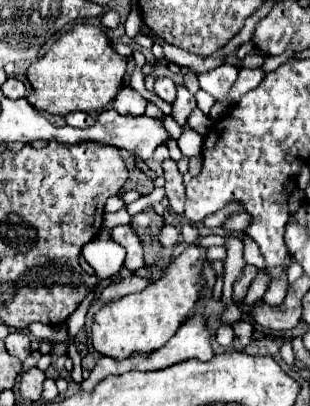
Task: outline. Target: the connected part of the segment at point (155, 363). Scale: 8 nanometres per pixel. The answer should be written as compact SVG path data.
M192 314L190 318L186 318L186 322L176 330L176 334L168 340L166 346L162 346L160 350L156 352L150 352L150 354L134 354L134 358L126 358L126 362L114 362L112 358L106 358L102 356L94 370L90 372L90 378L82 382L82 390L92 390L100 380L104 380L106 376L110 374L120 374L120 372L132 372L132 370L162 370L162 368L168 368L168 366L174 366L178 362L184 362L184 360L190 360L190 358L198 358L202 362L208 362L210 358L214 356L214 350L212 350L212 344L210 344L210 330L206 326L206 318L202 314Z

